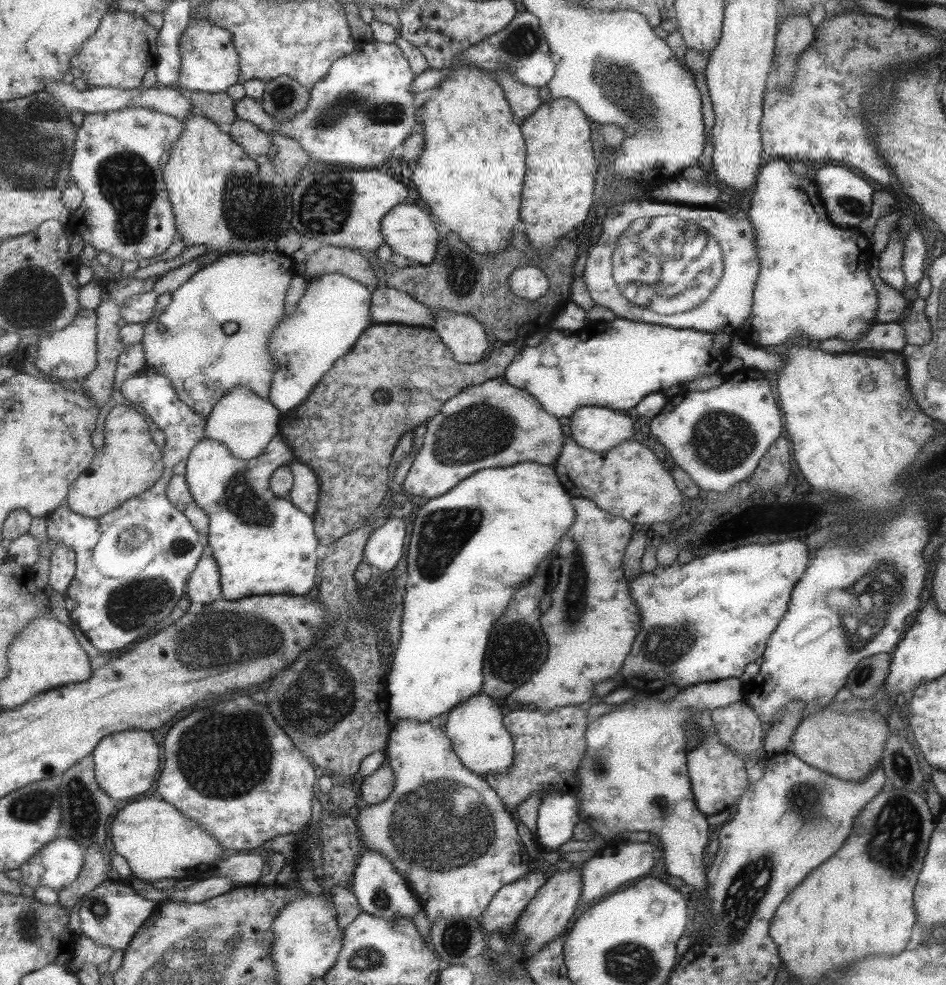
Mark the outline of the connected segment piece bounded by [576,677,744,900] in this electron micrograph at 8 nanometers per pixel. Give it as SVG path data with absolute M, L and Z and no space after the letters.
M737 677L721 679L706 683L691 684L689 686L682 687L679 689L678 693L673 697L673 699L667 703L660 703L655 699L654 694L649 696L644 695L644 698L638 700L637 702L632 702L628 699L627 701L621 703L615 710L600 716L597 720L593 720L588 723L586 730L586 752L583 753L583 760L579 761L578 769L578 786L576 787L576 798L579 798L578 810L580 812L581 820L586 822L596 834L599 834L601 838L617 838L619 834L625 831L637 831L637 832L651 832L655 834L660 840L661 853L663 858L663 864L665 864L665 870L667 874L671 877L676 877L683 880L687 886L693 886L695 892L700 892L698 900L702 897L704 890L706 889L705 884L705 866L703 866L703 850L707 846L707 822L705 822L705 815L703 813L697 812L697 805L694 801L694 796L692 795L692 788L689 786L689 770L686 766L687 758L687 744L685 744L685 721L692 721L692 716L699 711L709 711L711 712L714 708L721 708L722 706L727 706L731 703L736 703L742 698L743 684Z

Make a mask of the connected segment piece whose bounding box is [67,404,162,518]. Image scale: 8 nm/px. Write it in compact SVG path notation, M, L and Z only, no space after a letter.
M129 404L117 405L111 409L105 420L105 429L106 445L98 450L92 465L72 484L67 498L68 506L73 512L91 518L99 518L121 508L127 500L153 487L162 476L161 450L151 441L143 417Z

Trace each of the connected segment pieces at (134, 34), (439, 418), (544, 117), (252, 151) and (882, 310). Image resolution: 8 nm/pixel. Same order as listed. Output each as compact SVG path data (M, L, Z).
M141 9L108 12L97 27L95 34L83 44L83 49L72 60L72 66L82 71L82 78L90 88L119 87L123 90L137 88L141 76L157 64L155 48L157 30L143 19Z
M503 376L467 387L442 404L442 408L426 423L422 445L412 460L401 491L413 496L435 498L453 490L455 484L483 468L505 468L519 462L536 462L552 466L562 450L565 436L556 416L551 416L529 393L507 384Z
M566 98L549 99L521 120L526 147L526 172L520 203L520 220L535 254L553 252L556 240L585 222L593 200L595 159L586 113Z
M236 118L231 122L228 135L231 140L236 141L246 149L246 152L250 154L251 160L257 156L269 154L269 146L272 144L270 137L262 129L257 128L246 120Z
M877 258L871 260L869 278L871 278L871 282L873 282L873 288L875 288L877 295L878 305L877 313L875 313L875 322L880 324L896 323L897 320L901 318L907 303L901 293L881 283L879 274L877 274Z

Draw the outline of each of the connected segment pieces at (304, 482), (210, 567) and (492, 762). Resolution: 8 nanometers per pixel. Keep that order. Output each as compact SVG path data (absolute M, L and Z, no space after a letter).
M295 460L288 462L287 466L293 474L293 482L289 490L289 501L295 508L303 511L313 519L319 498L318 478L307 465Z
M209 556L197 560L193 572L187 579L187 594L190 602L207 605L222 598L220 576L216 562Z
M483 692L469 696L448 712L445 734L463 768L471 769L471 772L482 777L509 772L514 759L514 742L502 724L502 717L493 699Z

